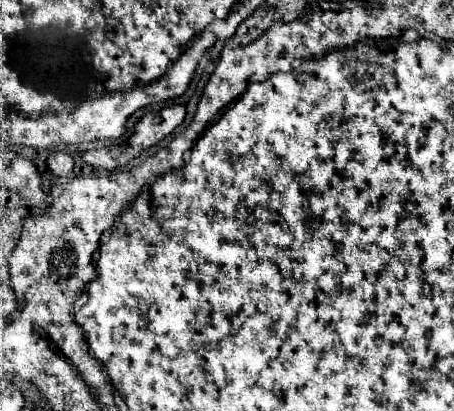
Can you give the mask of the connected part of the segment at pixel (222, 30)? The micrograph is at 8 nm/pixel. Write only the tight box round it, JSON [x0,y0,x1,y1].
[211,21,243,39]

